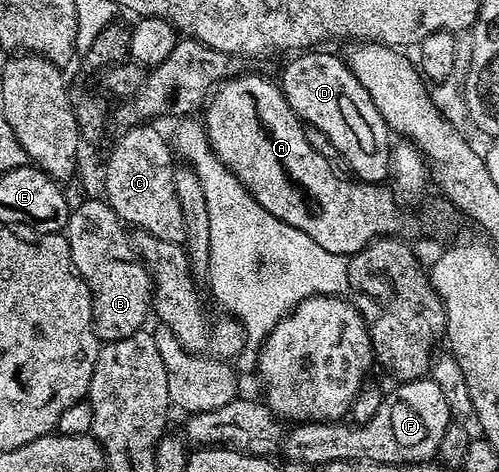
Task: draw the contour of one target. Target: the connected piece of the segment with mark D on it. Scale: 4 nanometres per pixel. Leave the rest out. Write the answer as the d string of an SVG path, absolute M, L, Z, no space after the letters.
M310 49L291 58L294 60L283 69L282 79L280 78L282 94L286 96L288 105L298 114L303 124L310 124L326 133L339 153L344 153L344 157L346 153L347 165L355 171L355 176L360 177L361 182L381 184L385 180L382 178L392 171L392 132L386 126L380 109L376 109L372 97L368 97L368 89L364 89L364 85L356 81L349 66L343 60L341 63L336 56L322 50L326 49Z

